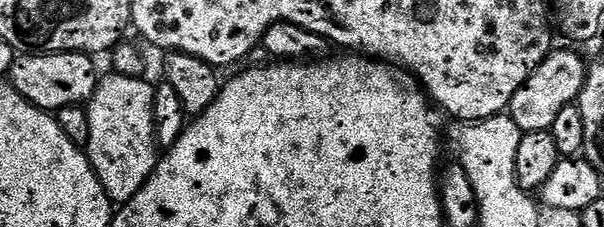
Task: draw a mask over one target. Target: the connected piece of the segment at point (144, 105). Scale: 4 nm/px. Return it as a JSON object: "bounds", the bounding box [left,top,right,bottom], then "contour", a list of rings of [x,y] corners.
{"bounds":[85,74,159,206],"contour":[[[109,74],[100,79],[85,106],[89,118],[89,142],[85,151],[106,196],[114,205],[122,206],[143,188],[158,164],[159,147],[153,122],[155,90],[142,77]]]}

